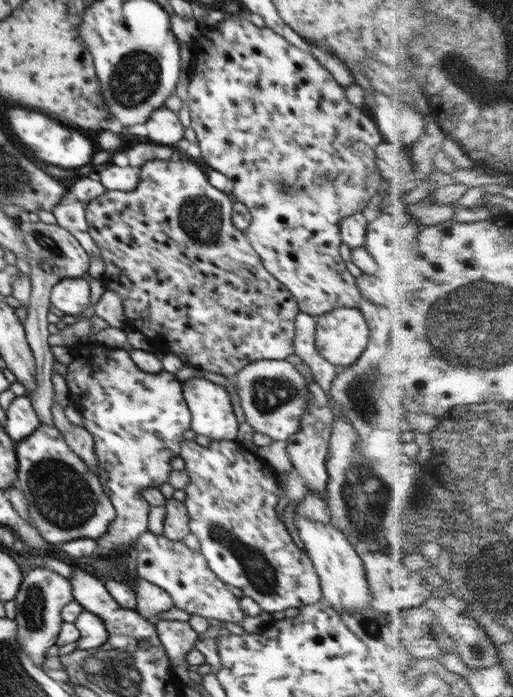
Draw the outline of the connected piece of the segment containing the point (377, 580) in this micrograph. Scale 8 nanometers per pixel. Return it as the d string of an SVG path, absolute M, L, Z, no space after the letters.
M382 548L382 554L366 554L361 556L368 590L370 590L370 604L372 609L389 615L396 616L404 609L410 610L424 606L426 600L432 597L432 589L428 585L428 580L424 578L421 569L417 565L403 559L392 559L388 552Z

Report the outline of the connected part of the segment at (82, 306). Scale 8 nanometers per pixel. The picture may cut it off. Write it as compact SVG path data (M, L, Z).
M64 278L51 289L50 304L65 314L78 316L90 306L89 282L80 278Z

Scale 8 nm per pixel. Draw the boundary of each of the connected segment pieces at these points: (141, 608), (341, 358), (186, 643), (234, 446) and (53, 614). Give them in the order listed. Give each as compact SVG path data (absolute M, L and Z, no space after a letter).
M137 577L133 580L137 607L134 609L140 616L153 621L154 615L174 608L173 598L160 586Z
M340 307L316 320L316 350L338 368L350 366L370 340L370 328L358 308Z
M161 620L155 622L155 627L162 645L168 653L168 658L174 666L178 663L188 665L186 654L194 650L199 633L194 631L188 622L180 620Z
M184 438L180 457L185 460L182 472L188 475L188 485L183 489L186 493L183 504L190 520L188 526L212 572L227 585L240 588L243 598L260 605L260 609L269 614L322 601L319 576L312 560L305 550L294 544L284 522L276 515L281 494L276 484L276 470L236 441L216 440L200 445Z
M38 566L23 575L22 584L16 593L16 618L18 632L16 639L20 647L28 653L28 657L42 667L48 649L56 644L59 632L61 631L61 611L70 603L75 601L72 596L72 585L65 576L48 569L48 567Z

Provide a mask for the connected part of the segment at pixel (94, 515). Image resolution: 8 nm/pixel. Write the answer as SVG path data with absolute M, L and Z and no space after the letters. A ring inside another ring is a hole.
M40 424L32 434L16 442L15 446L18 467L14 484L22 490L35 531L43 540L48 540L50 544L63 544L80 538L98 540L107 534L110 522L116 517L115 509L103 492L99 476L91 472L84 461L72 452L64 435L56 427Z

